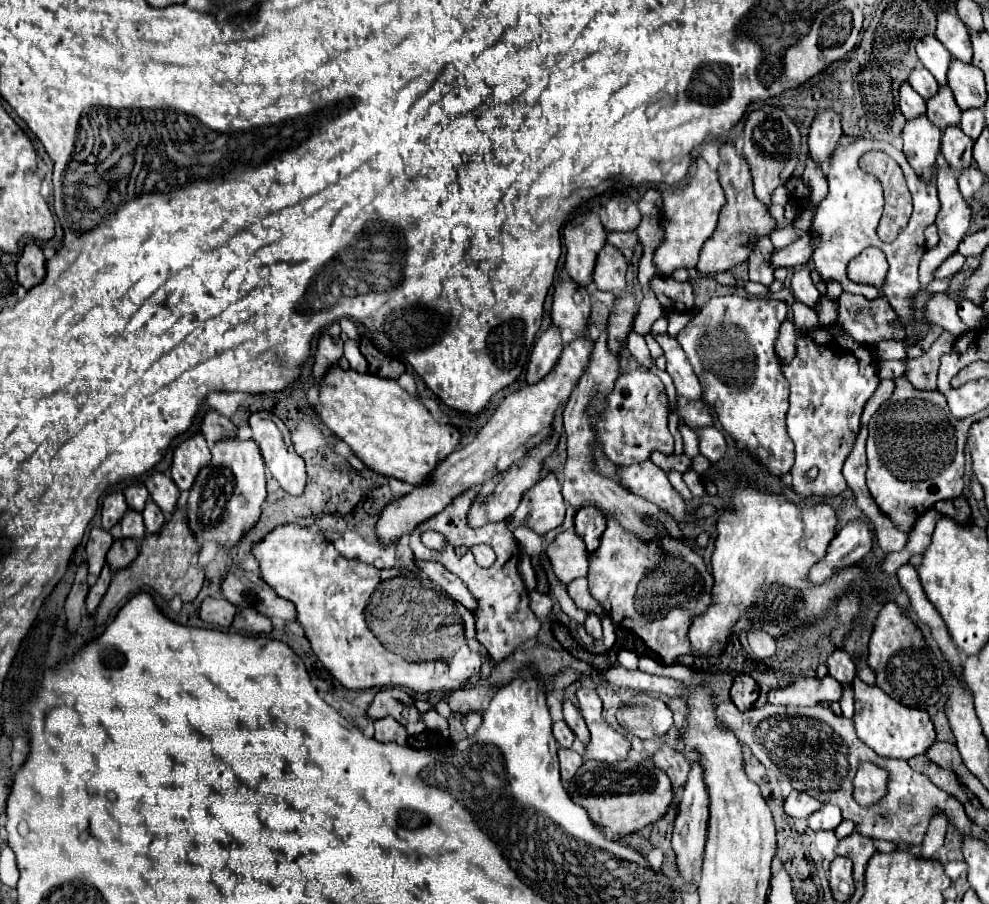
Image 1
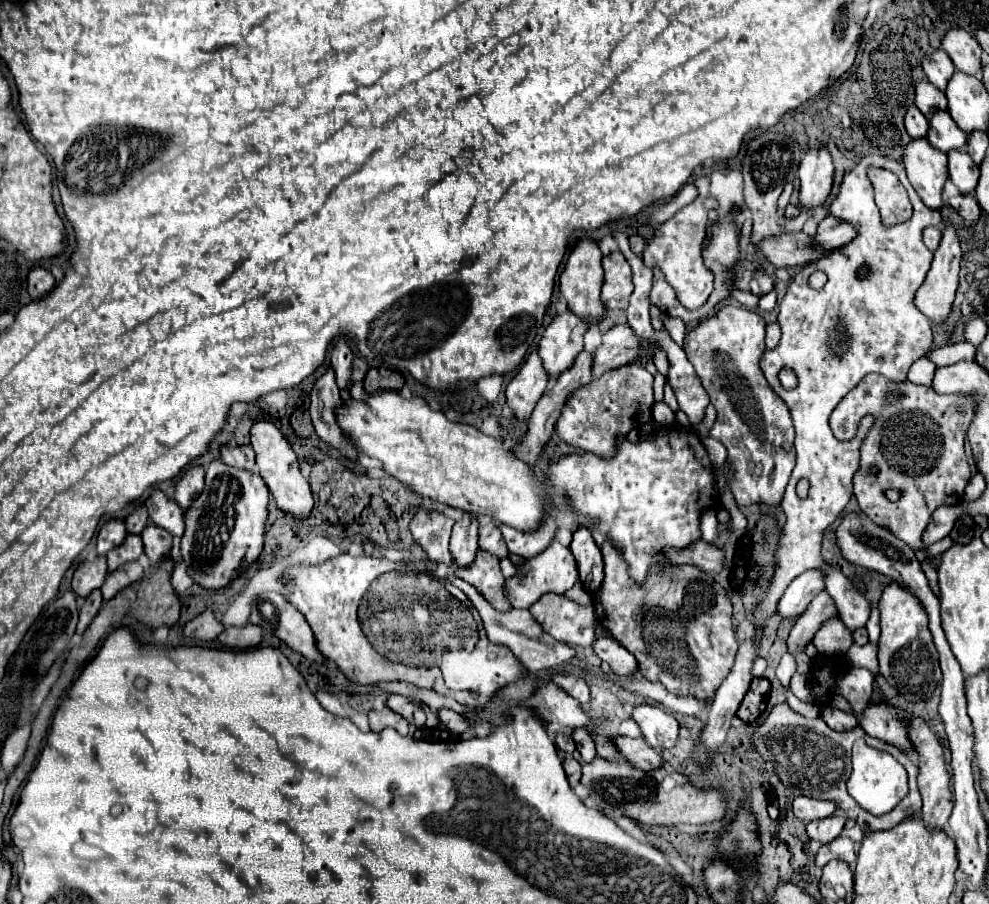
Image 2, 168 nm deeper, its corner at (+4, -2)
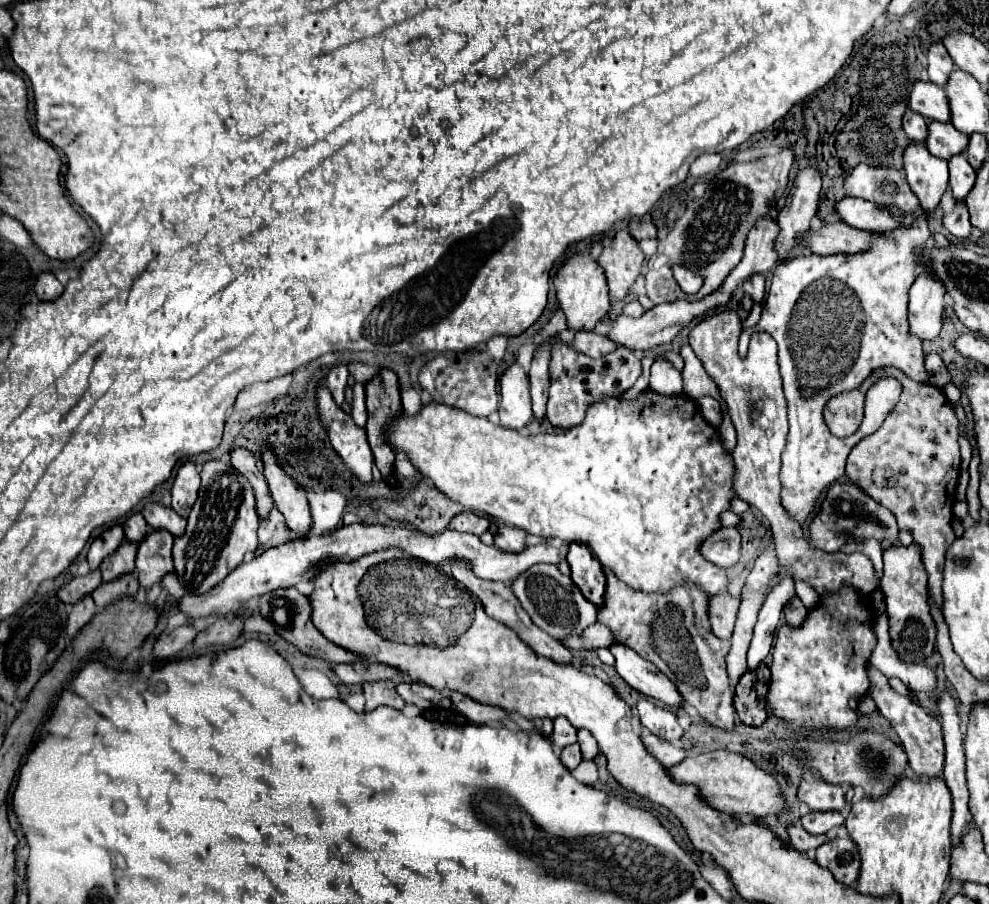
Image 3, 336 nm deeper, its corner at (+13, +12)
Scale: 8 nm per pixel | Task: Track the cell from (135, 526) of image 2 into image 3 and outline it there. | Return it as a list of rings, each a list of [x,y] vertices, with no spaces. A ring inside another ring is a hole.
[[[135,513],[131,515],[129,519],[125,519],[123,523],[123,531],[125,531],[125,539],[127,541],[133,541],[133,543],[141,543],[147,535],[147,521],[143,519],[141,513]]]

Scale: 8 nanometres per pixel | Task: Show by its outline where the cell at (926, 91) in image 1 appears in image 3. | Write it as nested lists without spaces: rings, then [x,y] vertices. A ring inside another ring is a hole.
[[[923,81],[915,83],[911,89],[909,107],[929,121],[951,123],[951,109],[945,89],[939,89],[933,83],[923,83]]]

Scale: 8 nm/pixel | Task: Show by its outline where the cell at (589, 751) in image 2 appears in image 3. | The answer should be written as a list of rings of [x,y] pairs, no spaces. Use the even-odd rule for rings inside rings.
[[[581,729],[579,731],[579,745],[581,745],[581,753],[583,753],[583,757],[587,761],[593,761],[599,755],[597,741],[595,741],[595,737],[587,729]]]

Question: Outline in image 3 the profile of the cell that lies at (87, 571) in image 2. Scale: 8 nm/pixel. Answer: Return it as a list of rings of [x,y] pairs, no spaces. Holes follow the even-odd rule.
[[[91,571],[87,577],[75,577],[71,583],[67,583],[63,589],[59,589],[59,601],[75,605],[83,597],[91,595],[101,585],[99,571]]]

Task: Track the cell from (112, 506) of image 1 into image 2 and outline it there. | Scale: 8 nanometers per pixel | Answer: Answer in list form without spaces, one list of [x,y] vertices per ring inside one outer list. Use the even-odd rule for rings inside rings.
[[[108,519],[98,531],[98,553],[106,555],[112,547],[118,547],[118,543],[124,541],[124,535],[126,527],[122,519]]]

